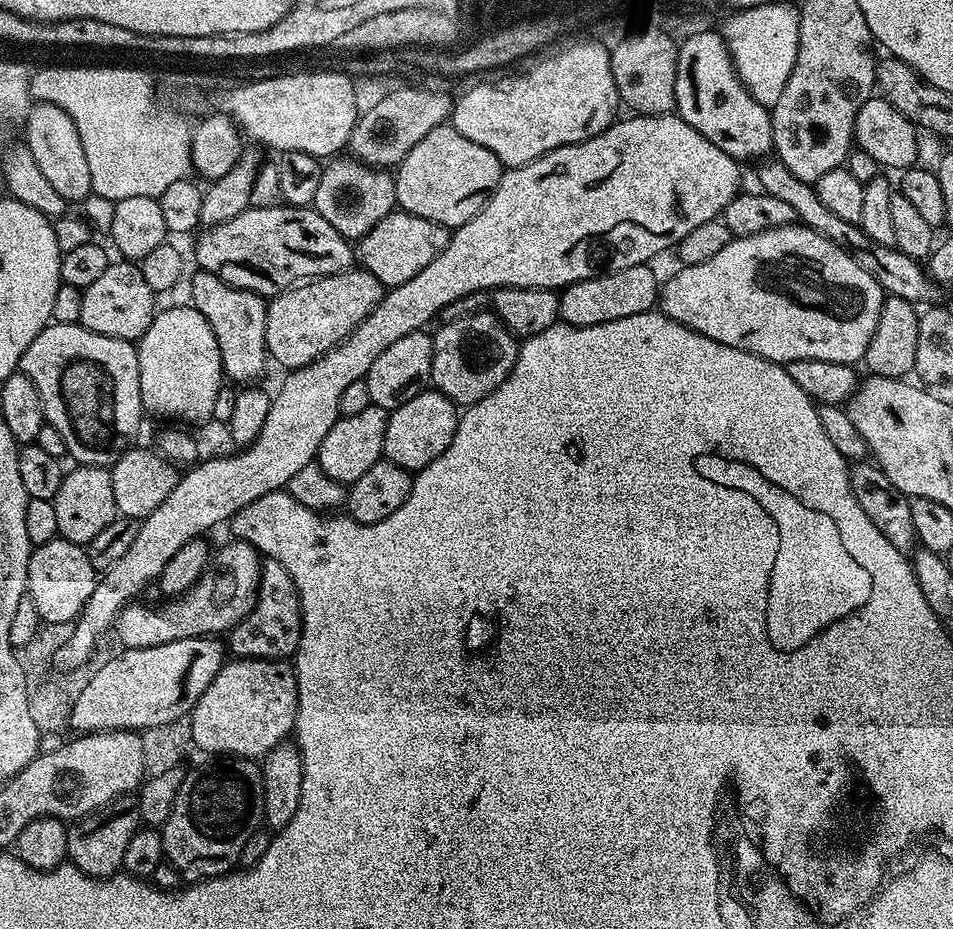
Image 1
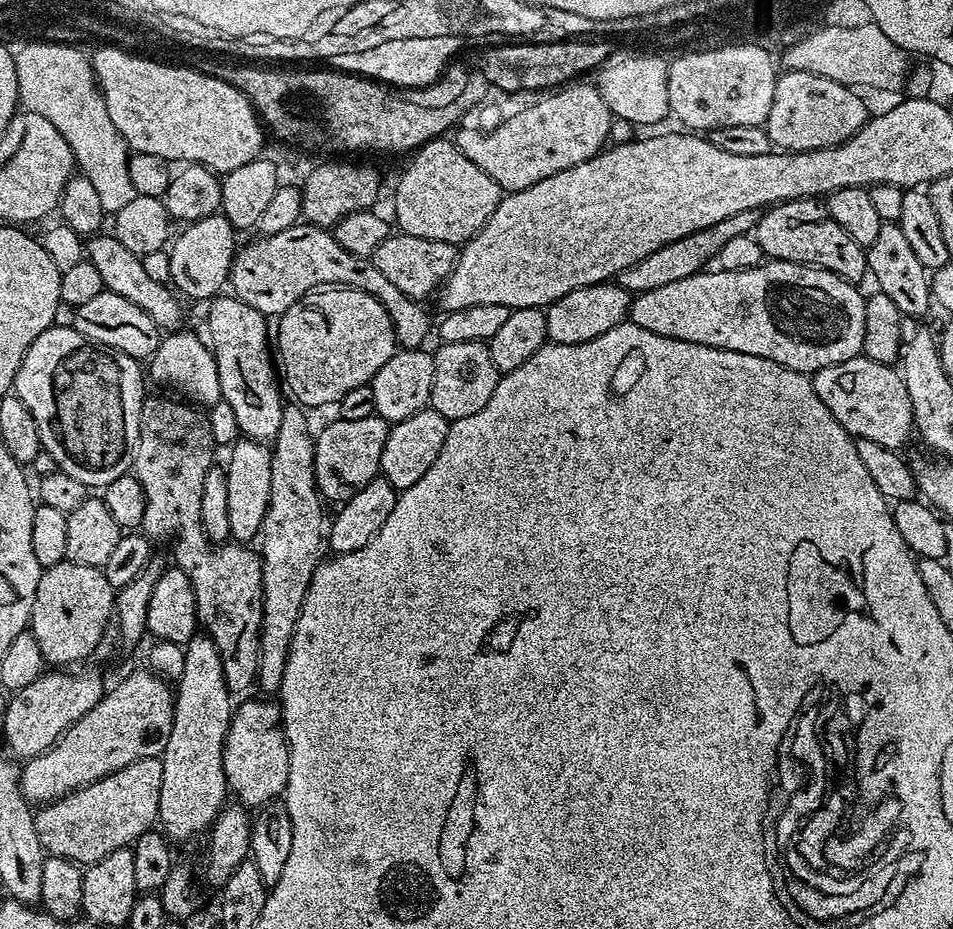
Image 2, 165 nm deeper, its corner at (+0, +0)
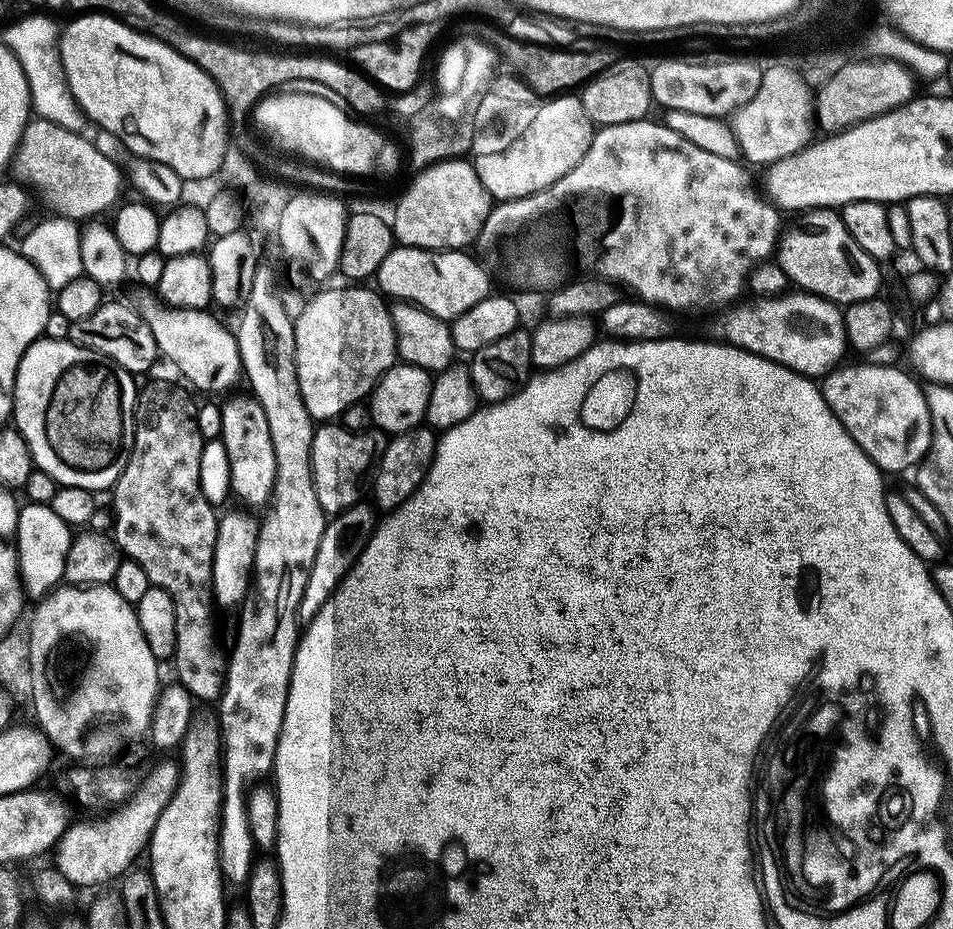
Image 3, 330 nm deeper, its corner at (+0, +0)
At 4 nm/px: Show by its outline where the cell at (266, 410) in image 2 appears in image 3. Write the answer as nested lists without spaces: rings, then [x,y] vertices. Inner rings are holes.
[[[254,398],[248,400],[232,400],[221,407],[221,432],[219,437],[224,441],[226,454],[229,455],[229,478],[231,495],[237,496],[244,504],[267,505],[272,499],[272,488],[276,485],[276,458],[274,442],[270,436],[270,422],[266,422],[266,414],[262,406]]]

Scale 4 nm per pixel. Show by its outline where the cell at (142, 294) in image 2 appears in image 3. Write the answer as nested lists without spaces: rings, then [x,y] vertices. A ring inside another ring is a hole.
[[[159,306],[156,310],[145,311],[144,317],[148,325],[151,328],[151,333],[154,334],[155,344],[157,351],[164,357],[164,355],[176,366],[177,370],[185,377],[182,377],[195,391],[202,391],[208,393],[208,396],[216,396],[212,394],[224,394],[228,390],[232,389],[239,381],[242,380],[243,367],[241,364],[240,351],[238,350],[238,344],[235,337],[235,333],[218,320],[216,320],[207,309],[199,308],[174,308],[170,309],[166,306]]]

